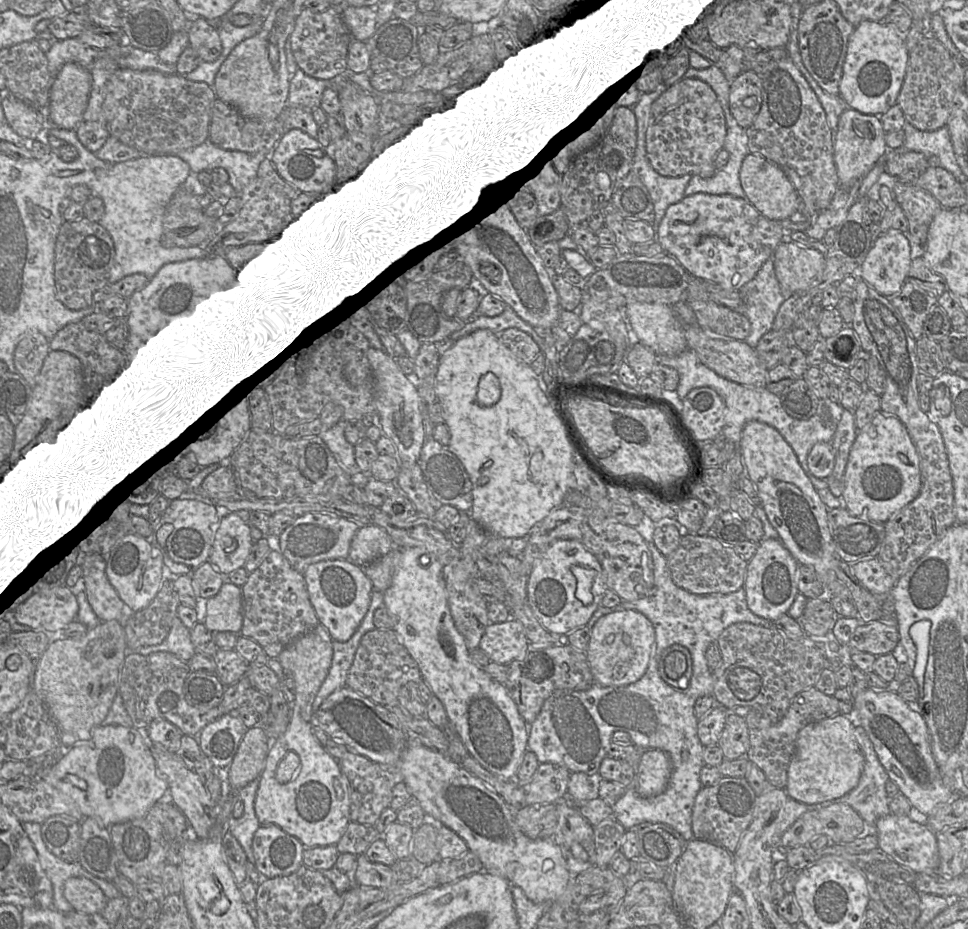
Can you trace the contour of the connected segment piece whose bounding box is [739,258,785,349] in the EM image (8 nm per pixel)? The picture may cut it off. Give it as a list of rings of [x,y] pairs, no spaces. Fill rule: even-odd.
[[[773,258],[763,264],[755,277],[739,291],[744,303],[742,314],[751,323],[751,332],[745,341],[756,349],[761,337],[773,329],[775,318],[785,298],[776,278]]]

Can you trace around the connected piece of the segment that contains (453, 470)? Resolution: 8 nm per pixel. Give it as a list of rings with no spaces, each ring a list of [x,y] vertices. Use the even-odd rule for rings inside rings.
[[[425,436],[418,464],[429,493],[440,505],[450,505],[460,512],[469,512],[473,505],[473,485],[468,472],[448,446],[438,443],[433,436]]]

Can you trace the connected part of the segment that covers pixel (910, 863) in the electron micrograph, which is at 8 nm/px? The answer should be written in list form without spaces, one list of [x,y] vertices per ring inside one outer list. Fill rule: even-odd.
[[[889,813],[879,818],[874,828],[880,849],[896,863],[915,873],[936,873],[940,862],[936,834],[926,825],[911,820],[908,815]]]

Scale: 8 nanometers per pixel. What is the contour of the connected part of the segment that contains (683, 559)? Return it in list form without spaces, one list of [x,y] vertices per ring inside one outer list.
[[[687,533],[681,537],[676,550],[667,556],[673,582],[697,595],[728,594],[744,587],[748,563],[736,554],[733,547],[722,544],[713,535]]]

